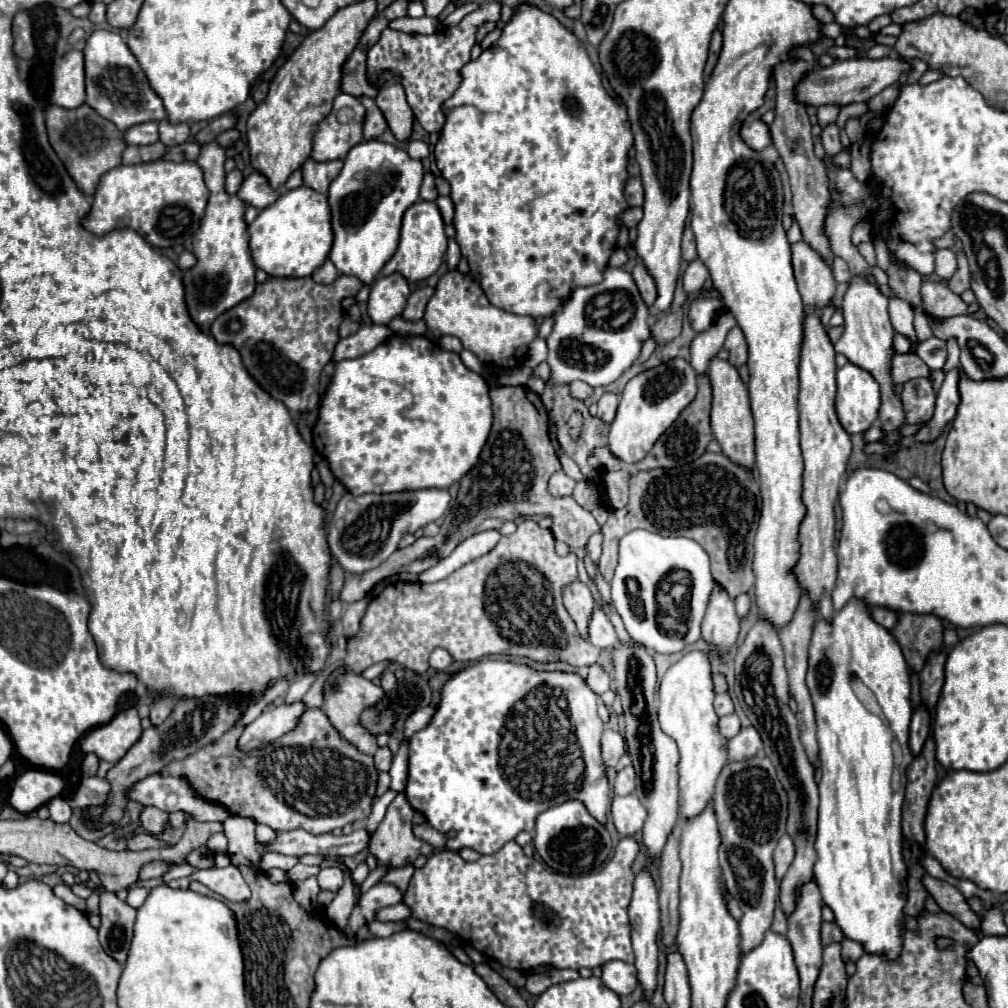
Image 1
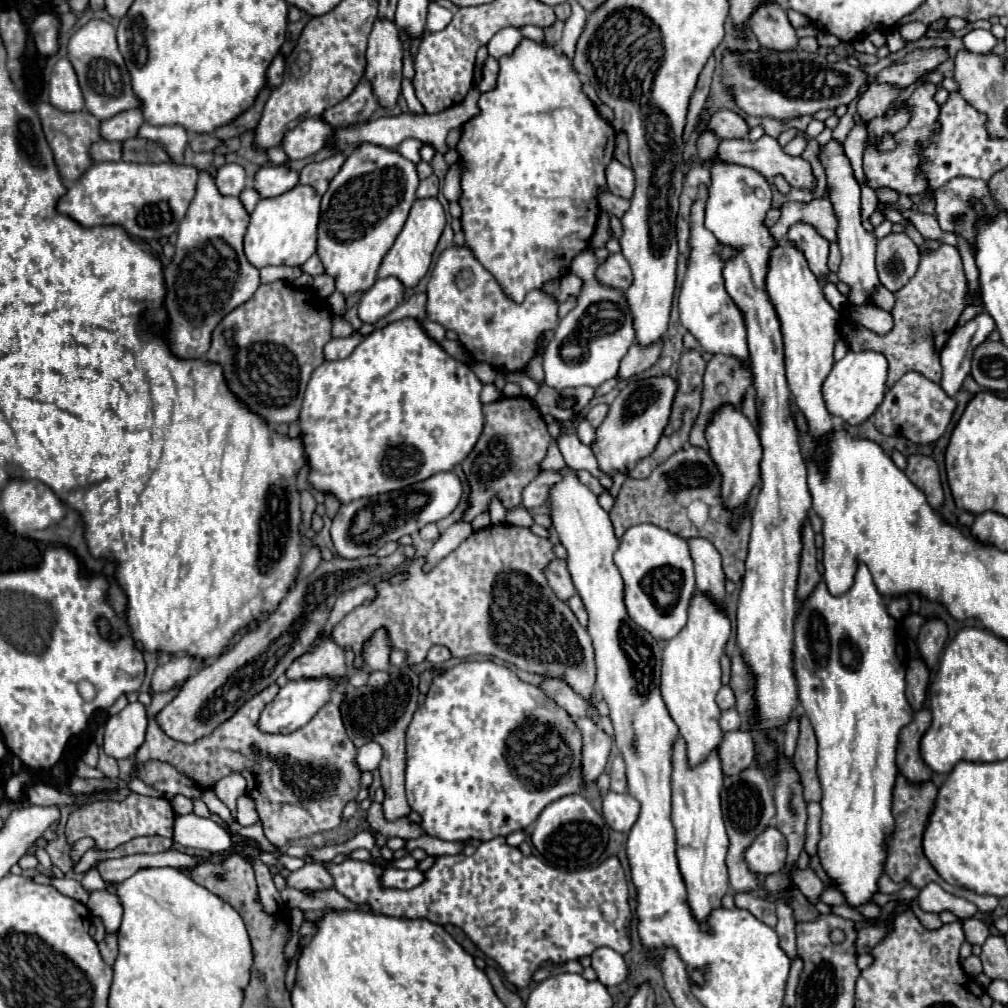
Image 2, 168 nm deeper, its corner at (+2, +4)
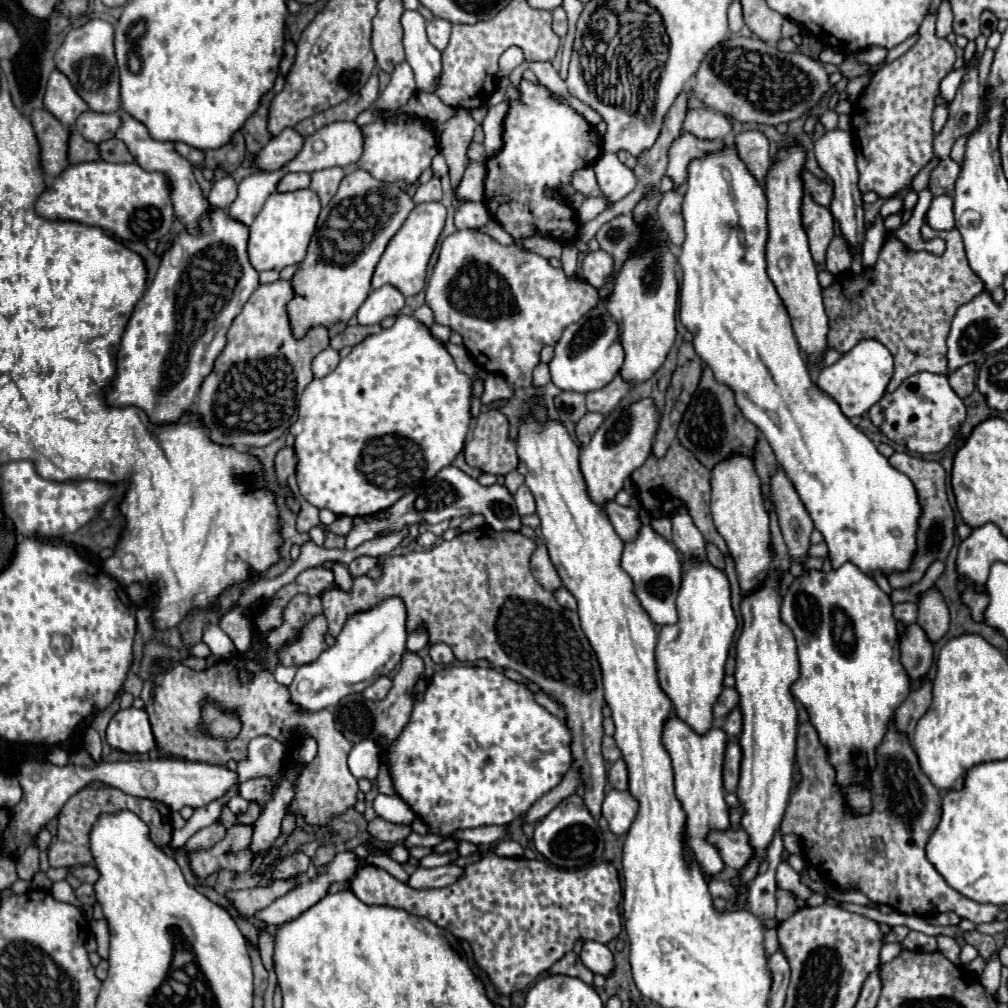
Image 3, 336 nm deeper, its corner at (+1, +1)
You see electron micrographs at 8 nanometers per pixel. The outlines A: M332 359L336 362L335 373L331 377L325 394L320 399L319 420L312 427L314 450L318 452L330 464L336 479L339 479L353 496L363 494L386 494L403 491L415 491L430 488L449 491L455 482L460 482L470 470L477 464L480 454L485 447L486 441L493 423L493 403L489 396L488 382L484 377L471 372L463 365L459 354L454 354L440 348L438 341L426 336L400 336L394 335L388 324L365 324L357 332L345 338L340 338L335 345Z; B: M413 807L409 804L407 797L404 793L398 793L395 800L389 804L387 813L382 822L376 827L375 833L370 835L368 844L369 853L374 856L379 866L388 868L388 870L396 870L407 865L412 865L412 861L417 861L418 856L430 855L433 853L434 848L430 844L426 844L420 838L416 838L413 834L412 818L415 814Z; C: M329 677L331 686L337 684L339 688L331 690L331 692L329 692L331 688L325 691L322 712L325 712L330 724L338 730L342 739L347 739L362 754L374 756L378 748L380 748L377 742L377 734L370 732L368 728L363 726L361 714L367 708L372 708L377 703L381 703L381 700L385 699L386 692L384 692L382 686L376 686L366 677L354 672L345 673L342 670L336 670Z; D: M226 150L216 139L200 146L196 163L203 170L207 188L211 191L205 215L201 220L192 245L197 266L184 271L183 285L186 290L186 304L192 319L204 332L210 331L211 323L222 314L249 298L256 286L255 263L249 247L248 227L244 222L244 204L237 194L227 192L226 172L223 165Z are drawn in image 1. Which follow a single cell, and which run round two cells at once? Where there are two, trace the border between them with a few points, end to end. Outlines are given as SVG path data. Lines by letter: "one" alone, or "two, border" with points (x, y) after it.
A: two, border (393, 334), (389, 339), (370, 351), (336, 362)
B: one
C: one
D: one

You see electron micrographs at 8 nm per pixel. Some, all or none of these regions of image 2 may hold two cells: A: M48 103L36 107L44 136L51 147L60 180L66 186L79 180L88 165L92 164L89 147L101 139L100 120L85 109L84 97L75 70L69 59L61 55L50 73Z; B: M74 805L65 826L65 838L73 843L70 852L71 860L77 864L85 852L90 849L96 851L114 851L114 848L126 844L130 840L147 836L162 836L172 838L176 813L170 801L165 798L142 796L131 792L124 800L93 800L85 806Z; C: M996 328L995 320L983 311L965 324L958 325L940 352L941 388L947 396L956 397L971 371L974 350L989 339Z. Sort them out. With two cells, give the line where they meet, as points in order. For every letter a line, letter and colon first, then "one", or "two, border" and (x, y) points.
A: two, border (48, 103), (62, 111), (79, 111), (84, 109)
B: two, border (73, 843), (80, 837), (88, 835), (94, 841), (94, 848)
C: one

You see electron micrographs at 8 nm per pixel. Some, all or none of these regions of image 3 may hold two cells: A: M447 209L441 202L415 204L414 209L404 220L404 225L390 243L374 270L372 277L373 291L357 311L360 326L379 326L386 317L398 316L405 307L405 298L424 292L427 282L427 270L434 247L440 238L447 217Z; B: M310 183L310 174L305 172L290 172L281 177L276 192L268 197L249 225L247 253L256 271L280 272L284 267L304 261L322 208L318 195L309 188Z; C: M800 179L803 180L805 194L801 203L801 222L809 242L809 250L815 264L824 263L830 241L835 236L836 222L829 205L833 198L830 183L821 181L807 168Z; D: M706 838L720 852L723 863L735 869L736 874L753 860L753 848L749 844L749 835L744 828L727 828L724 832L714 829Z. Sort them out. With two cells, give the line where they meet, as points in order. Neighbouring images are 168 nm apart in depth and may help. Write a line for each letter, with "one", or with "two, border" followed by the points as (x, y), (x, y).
A: two, border (373, 289), (388, 283), (393, 285), (405, 297)
B: two, border (308, 188), (292, 190), (276, 192)
C: two, border (805, 193), (815, 202), (828, 207)
D: one

